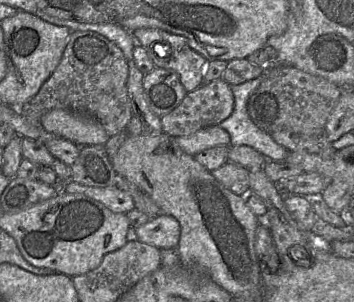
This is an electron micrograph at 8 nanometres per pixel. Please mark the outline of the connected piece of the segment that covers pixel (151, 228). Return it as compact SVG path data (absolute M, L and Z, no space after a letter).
M161 213L136 228L139 241L154 245L159 249L177 248L180 232L181 227L178 220Z

